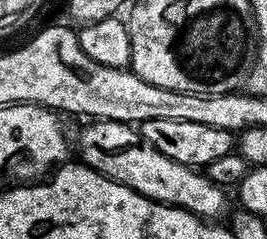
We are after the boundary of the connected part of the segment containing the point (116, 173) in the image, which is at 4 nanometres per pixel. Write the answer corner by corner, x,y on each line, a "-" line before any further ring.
98,118
84,124
87,125
79,132
78,159
88,168
121,186
129,186
145,198
183,208
208,222
219,218
226,210
228,193
210,180
206,171
173,162
173,158
161,154
157,146
149,143
138,127

